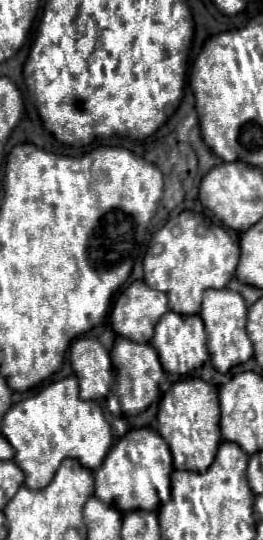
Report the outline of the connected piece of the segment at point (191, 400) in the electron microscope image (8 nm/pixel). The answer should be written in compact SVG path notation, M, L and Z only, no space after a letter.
M182 379L164 393L158 409L158 433L170 445L174 467L188 471L206 471L220 445L220 407L218 387L204 379Z

